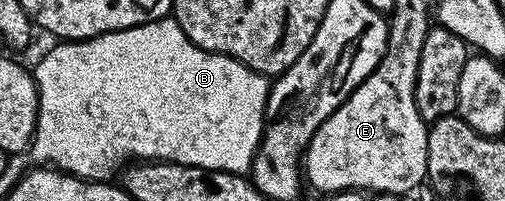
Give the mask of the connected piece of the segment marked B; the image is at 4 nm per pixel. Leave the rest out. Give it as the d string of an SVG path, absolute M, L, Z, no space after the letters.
M173 16L161 17L159 21L149 21L131 29L117 29L114 33L87 37L84 41L63 40L55 45L58 46L48 50L39 59L38 66L33 66L32 69L34 83L38 86L38 123L34 128L34 139L28 150L31 166L53 167L74 177L80 177L83 181L103 183L109 182L114 172L117 174L123 166L133 161L171 161L181 165L199 165L201 169L215 169L243 175L251 172L258 144L262 141L266 120L266 100L271 86L271 82L263 74L248 68L236 59L224 56L223 53L207 53L196 43L192 43L188 35L184 35L184 31Z

